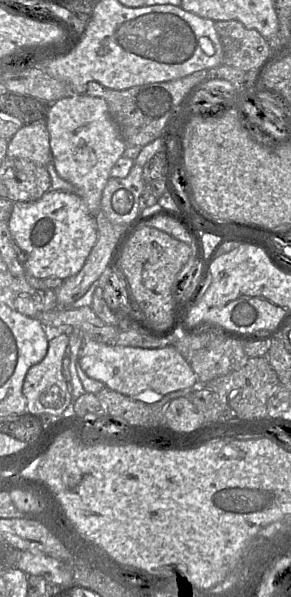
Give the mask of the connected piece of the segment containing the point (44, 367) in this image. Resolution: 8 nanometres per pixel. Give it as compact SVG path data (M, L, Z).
M67 334L53 337L48 343L47 354L38 364L30 367L26 373L22 392L26 398L26 412L34 416L49 414L61 416L71 403L71 393L63 377L62 363L69 344Z

